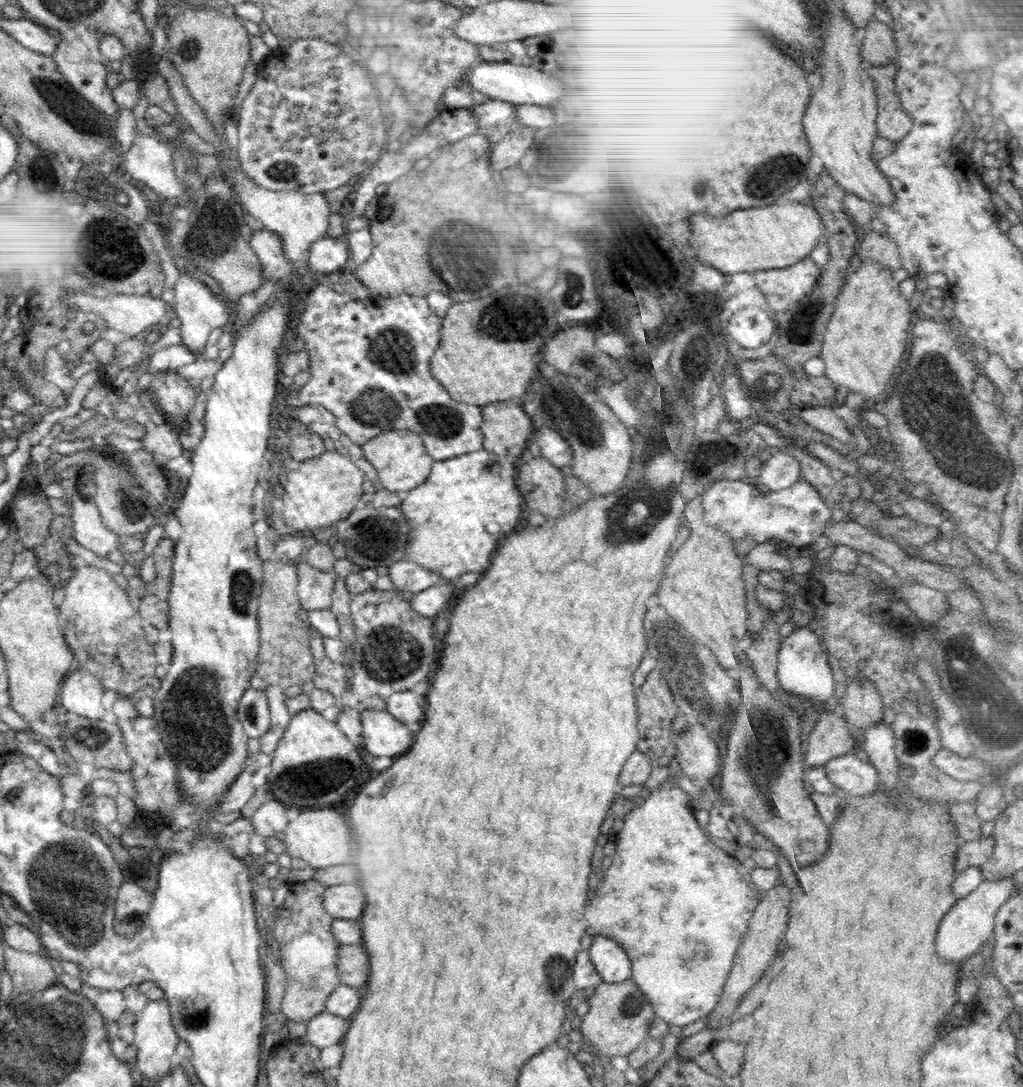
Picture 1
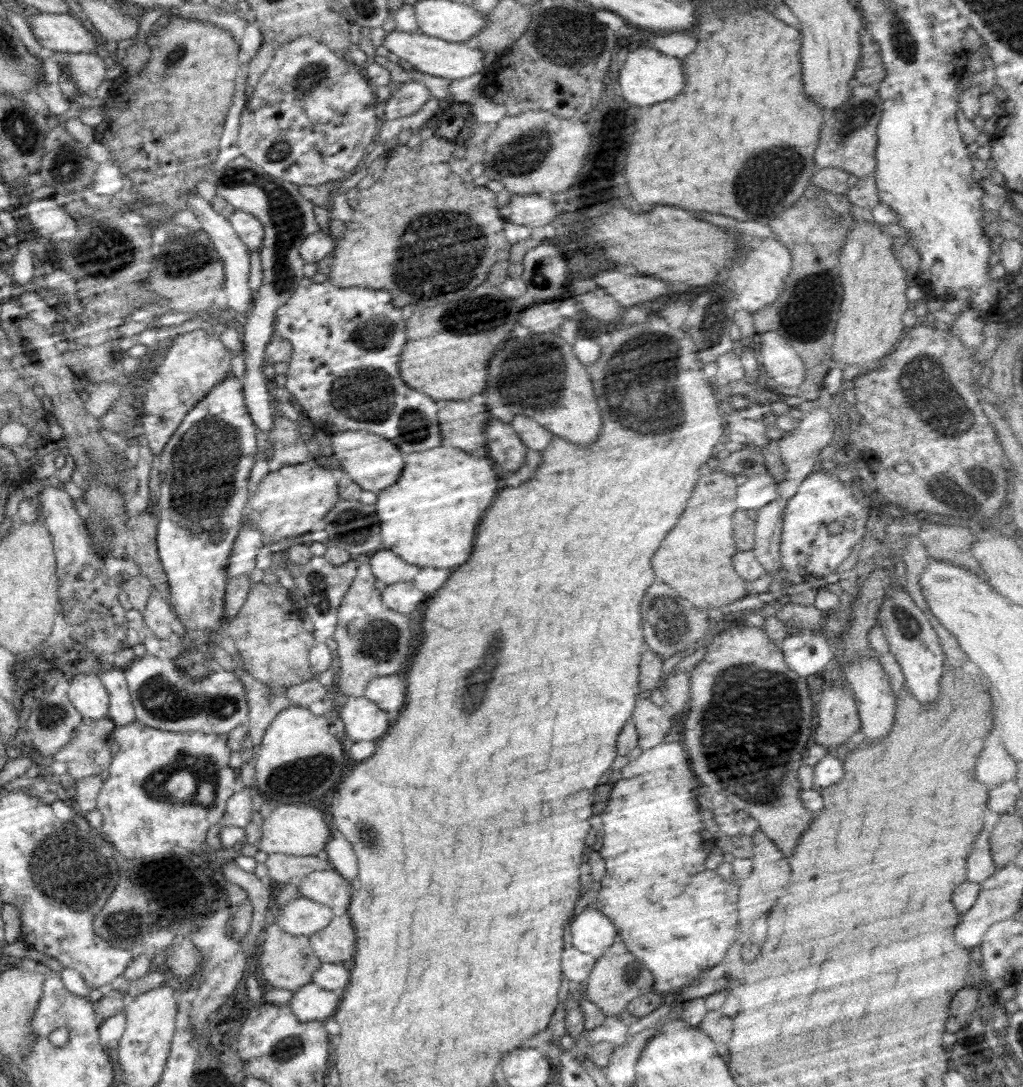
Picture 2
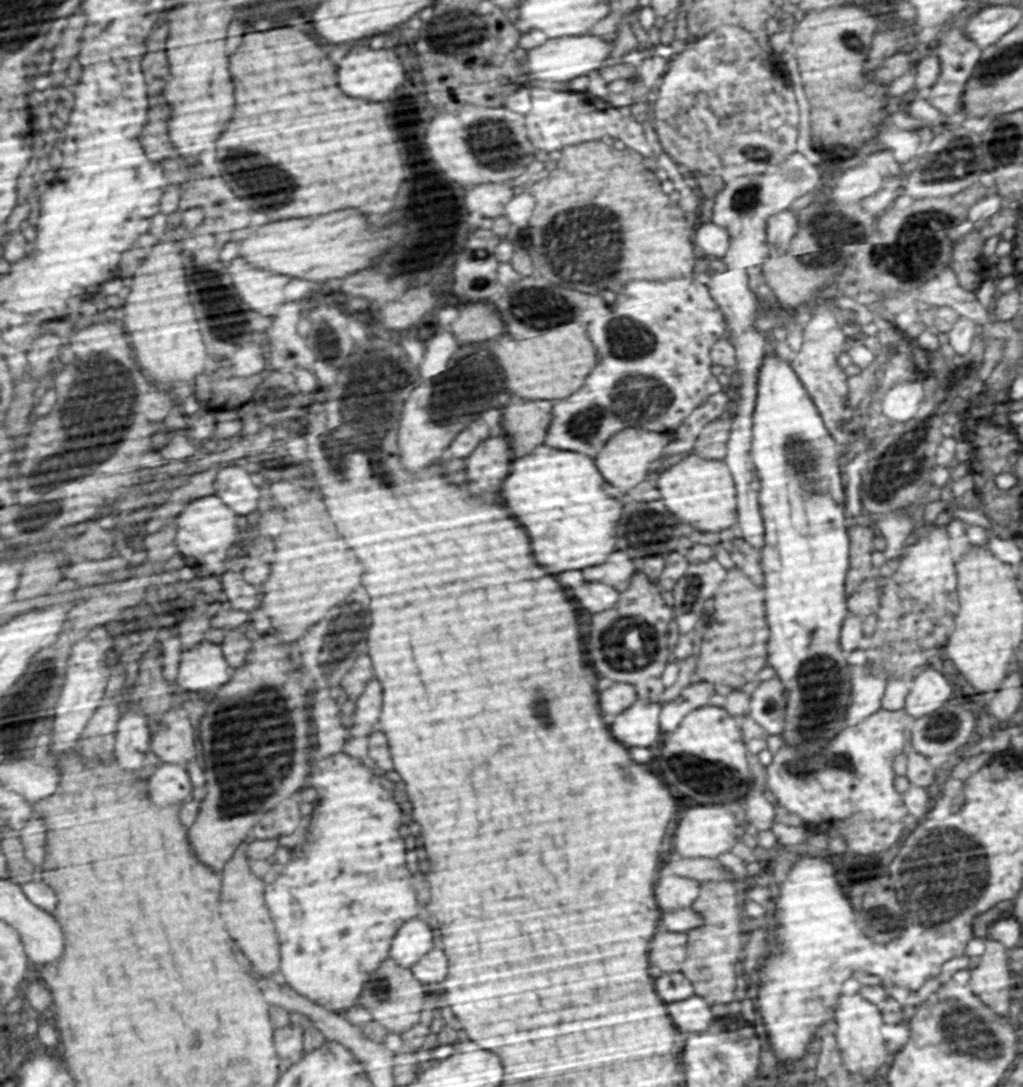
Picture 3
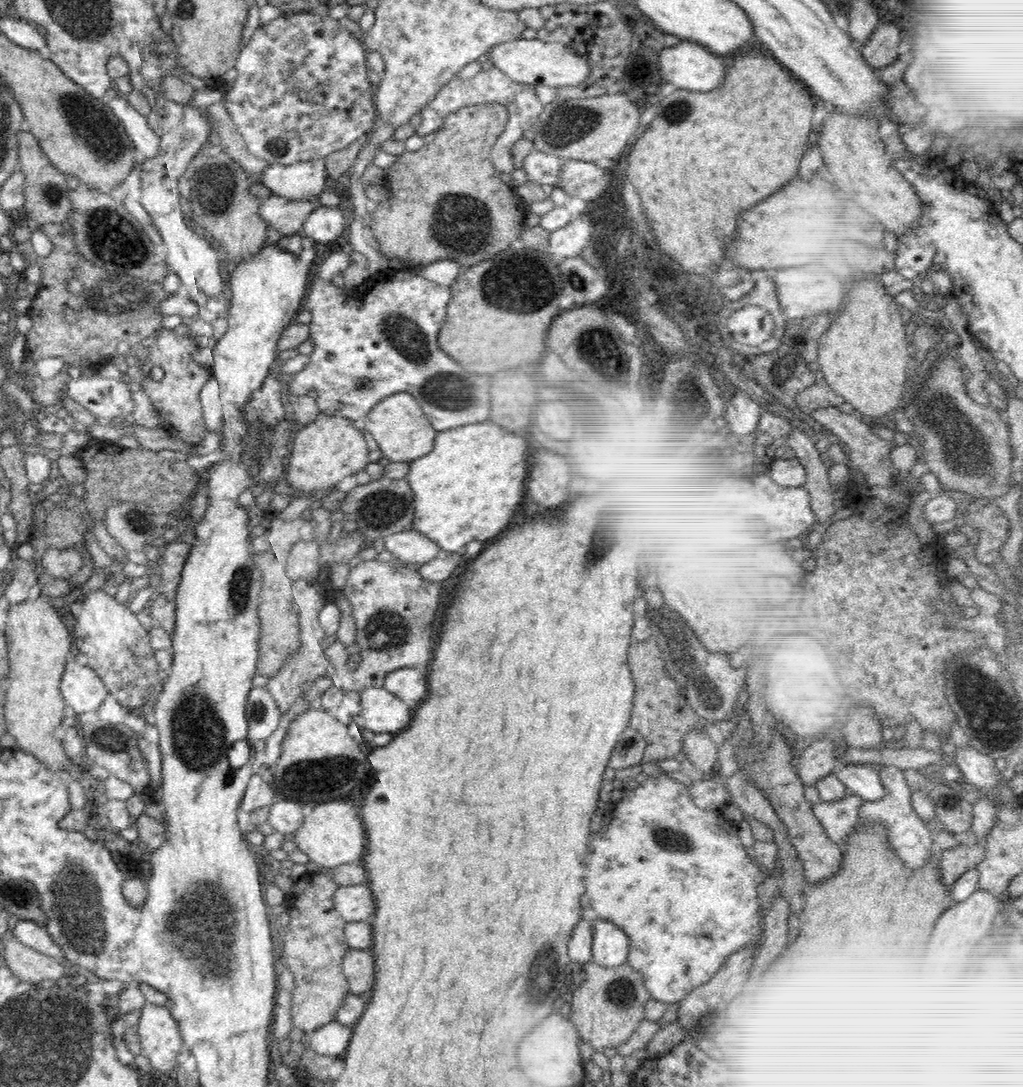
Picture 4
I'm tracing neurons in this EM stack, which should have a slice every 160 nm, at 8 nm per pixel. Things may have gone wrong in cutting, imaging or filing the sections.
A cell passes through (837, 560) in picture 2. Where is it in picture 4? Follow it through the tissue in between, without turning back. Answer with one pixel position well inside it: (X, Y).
(787, 511)

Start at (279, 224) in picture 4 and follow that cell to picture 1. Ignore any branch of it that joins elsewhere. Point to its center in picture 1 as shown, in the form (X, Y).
(267, 245)

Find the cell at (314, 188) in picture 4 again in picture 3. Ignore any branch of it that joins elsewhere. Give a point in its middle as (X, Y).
(742, 208)

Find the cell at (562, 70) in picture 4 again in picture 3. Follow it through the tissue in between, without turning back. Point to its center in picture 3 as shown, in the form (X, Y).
(560, 59)

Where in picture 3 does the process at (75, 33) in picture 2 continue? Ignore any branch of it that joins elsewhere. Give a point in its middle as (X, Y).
(988, 26)

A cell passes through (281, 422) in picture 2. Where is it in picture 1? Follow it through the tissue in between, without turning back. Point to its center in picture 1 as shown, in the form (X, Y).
(303, 445)

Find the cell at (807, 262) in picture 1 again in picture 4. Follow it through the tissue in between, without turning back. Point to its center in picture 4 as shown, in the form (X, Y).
(809, 291)

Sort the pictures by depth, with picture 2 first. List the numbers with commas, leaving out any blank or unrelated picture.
2, 3, 1, 4

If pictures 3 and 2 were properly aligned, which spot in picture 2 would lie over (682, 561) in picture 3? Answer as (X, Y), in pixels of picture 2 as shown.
(328, 557)

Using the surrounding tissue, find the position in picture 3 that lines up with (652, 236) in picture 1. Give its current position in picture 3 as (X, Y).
(379, 244)

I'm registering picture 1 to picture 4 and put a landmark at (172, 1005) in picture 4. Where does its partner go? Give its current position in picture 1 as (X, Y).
(170, 1004)

